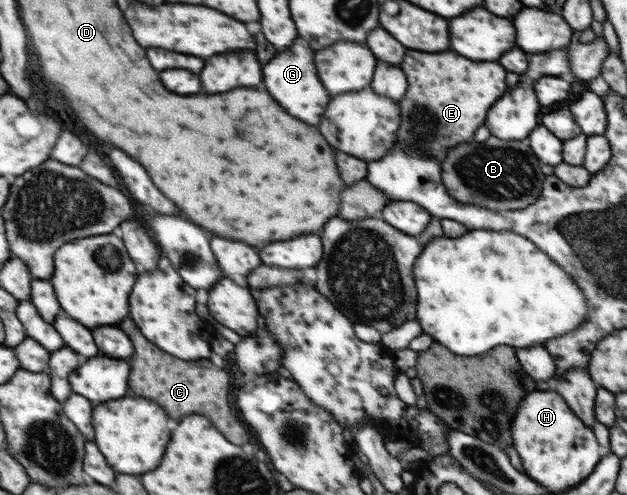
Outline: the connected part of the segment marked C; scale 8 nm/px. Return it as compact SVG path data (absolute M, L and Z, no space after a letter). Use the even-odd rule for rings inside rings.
M130 317L124 319L120 327L132 339L136 349L136 353L132 355L132 375L134 375L132 379L136 381L136 387L138 387L136 393L140 397L148 397L156 401L172 419L182 419L192 411L198 415L208 415L208 419L212 419L212 423L220 427L220 433L234 445L244 445L248 443L248 439L252 439L252 427L244 423L244 417L236 407L236 375L232 375L232 371L224 371L224 367L216 367L212 359L202 359L202 361L176 359L174 361L172 355L160 351L154 343L146 339Z

